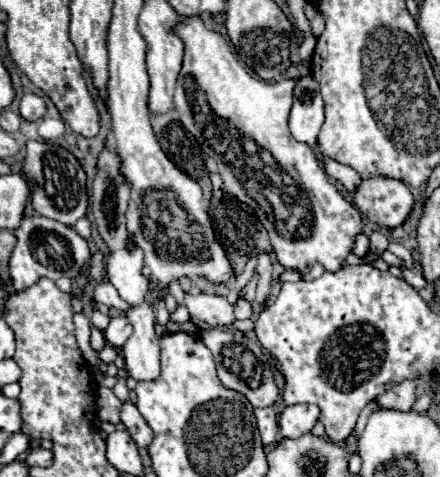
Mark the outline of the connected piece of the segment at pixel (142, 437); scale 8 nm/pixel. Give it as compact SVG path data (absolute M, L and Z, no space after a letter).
M132 402L122 404L120 418L122 418L126 430L130 432L130 436L134 438L134 442L138 444L138 448L148 448L148 444L152 442L152 430L148 428L148 424L144 422L144 418L140 416L140 412L136 410L136 406Z

